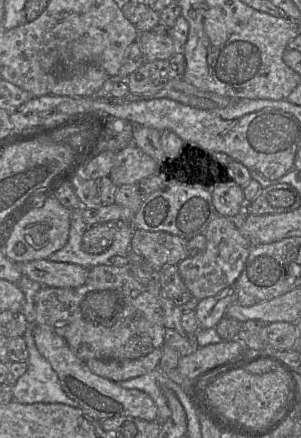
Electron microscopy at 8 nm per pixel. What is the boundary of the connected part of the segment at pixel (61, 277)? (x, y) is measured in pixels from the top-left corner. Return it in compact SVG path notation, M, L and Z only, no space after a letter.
M47 259L16 263L23 275L43 286L54 288L76 288L83 285L89 269L78 264L54 262Z

